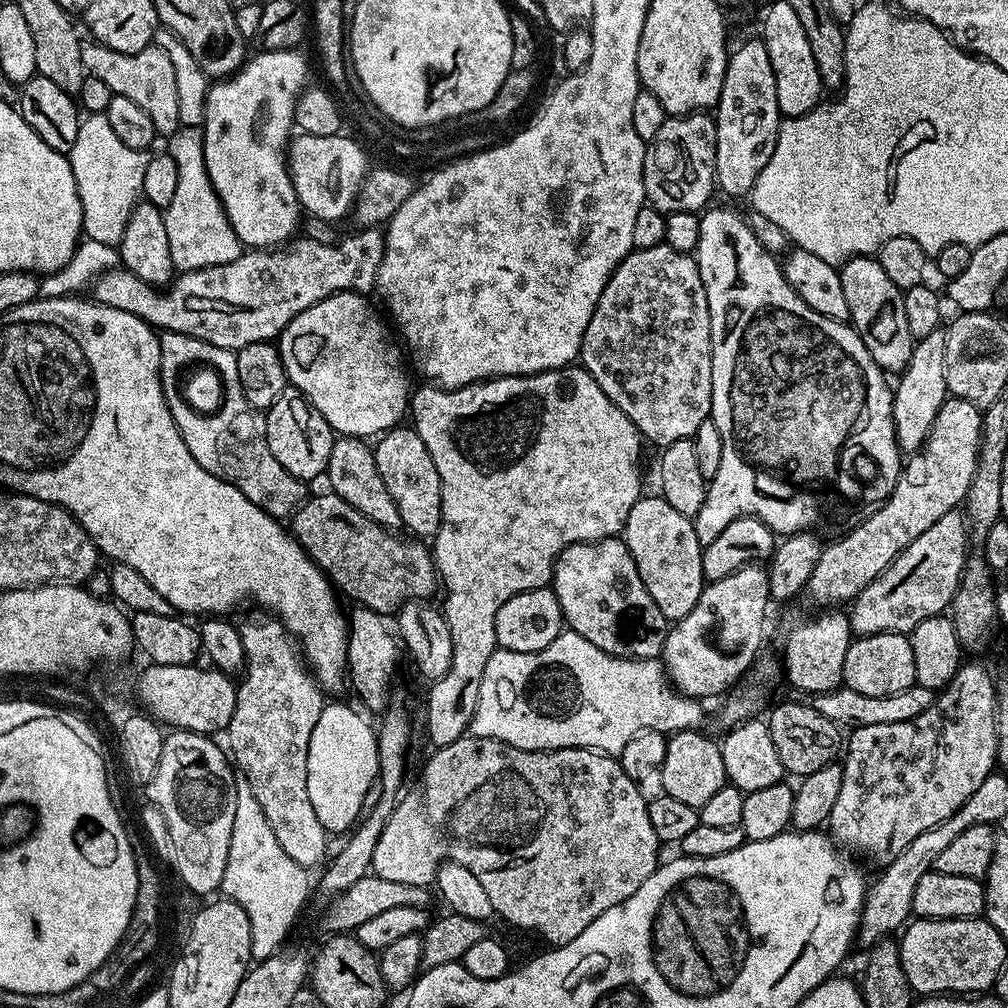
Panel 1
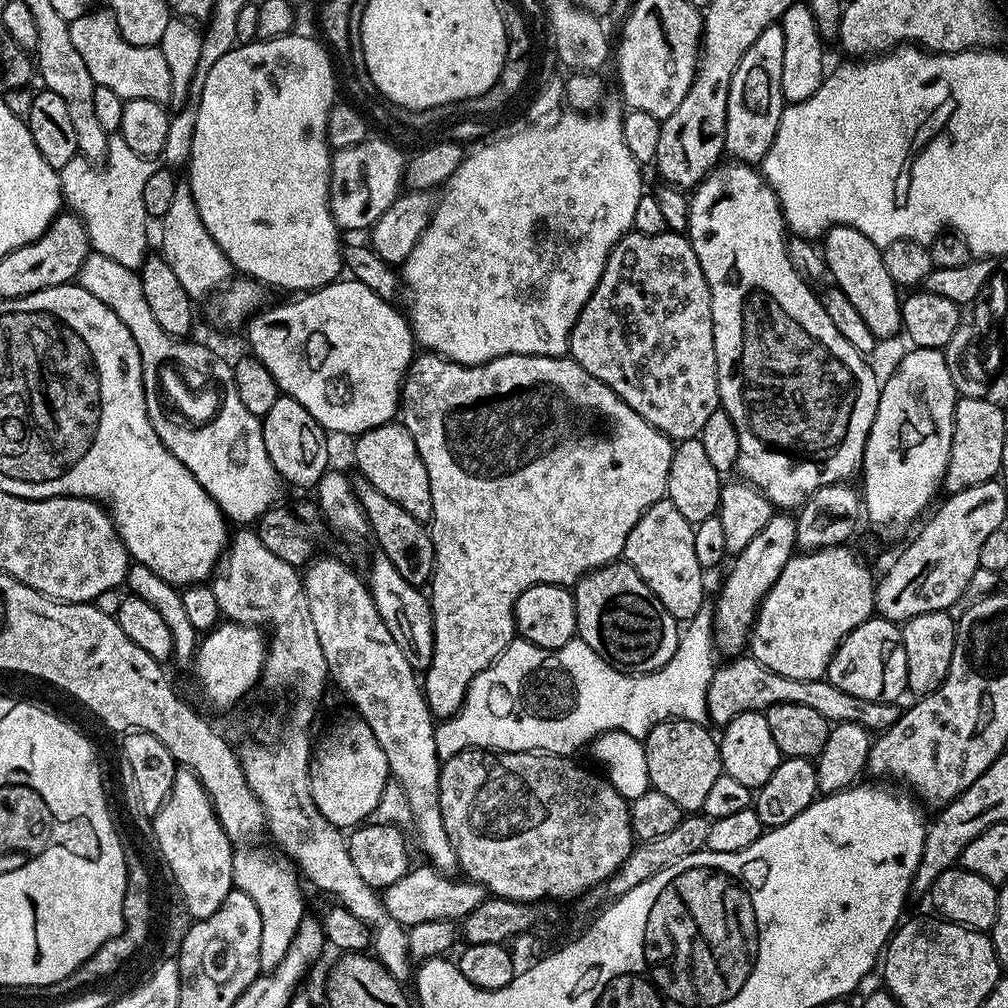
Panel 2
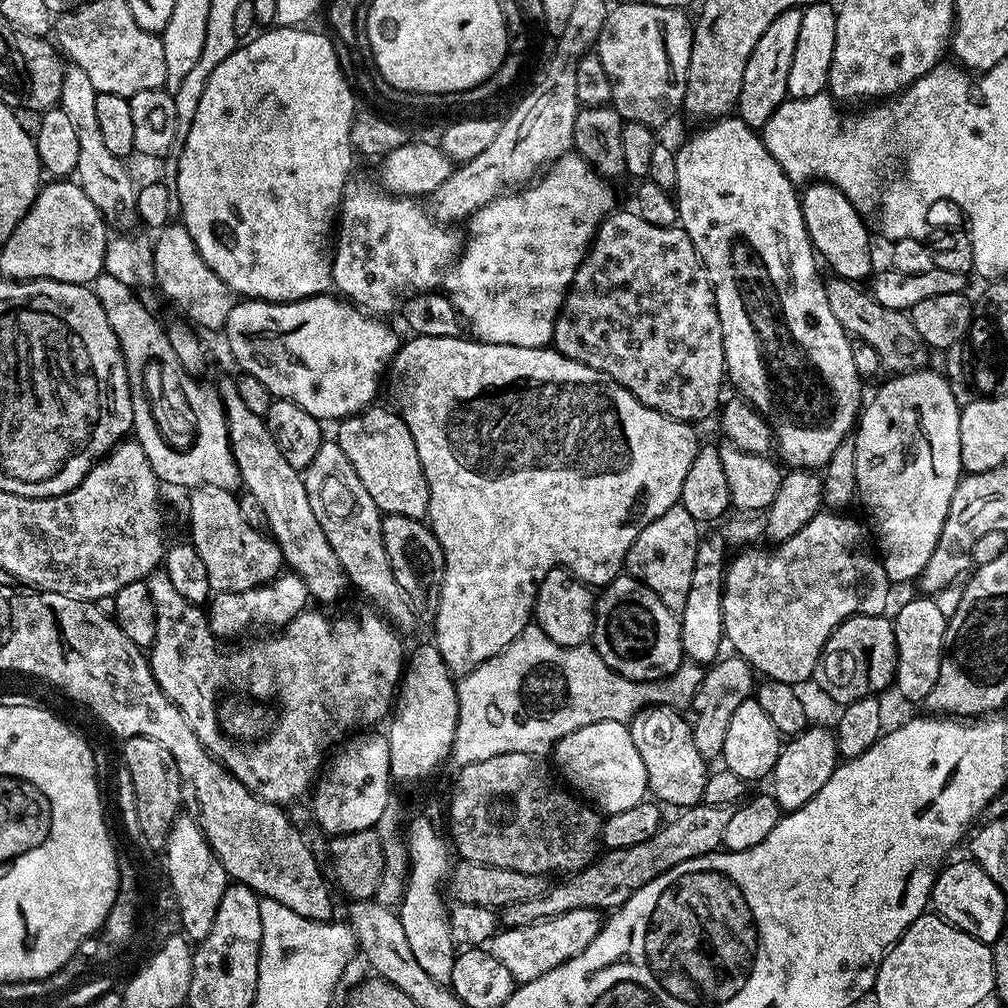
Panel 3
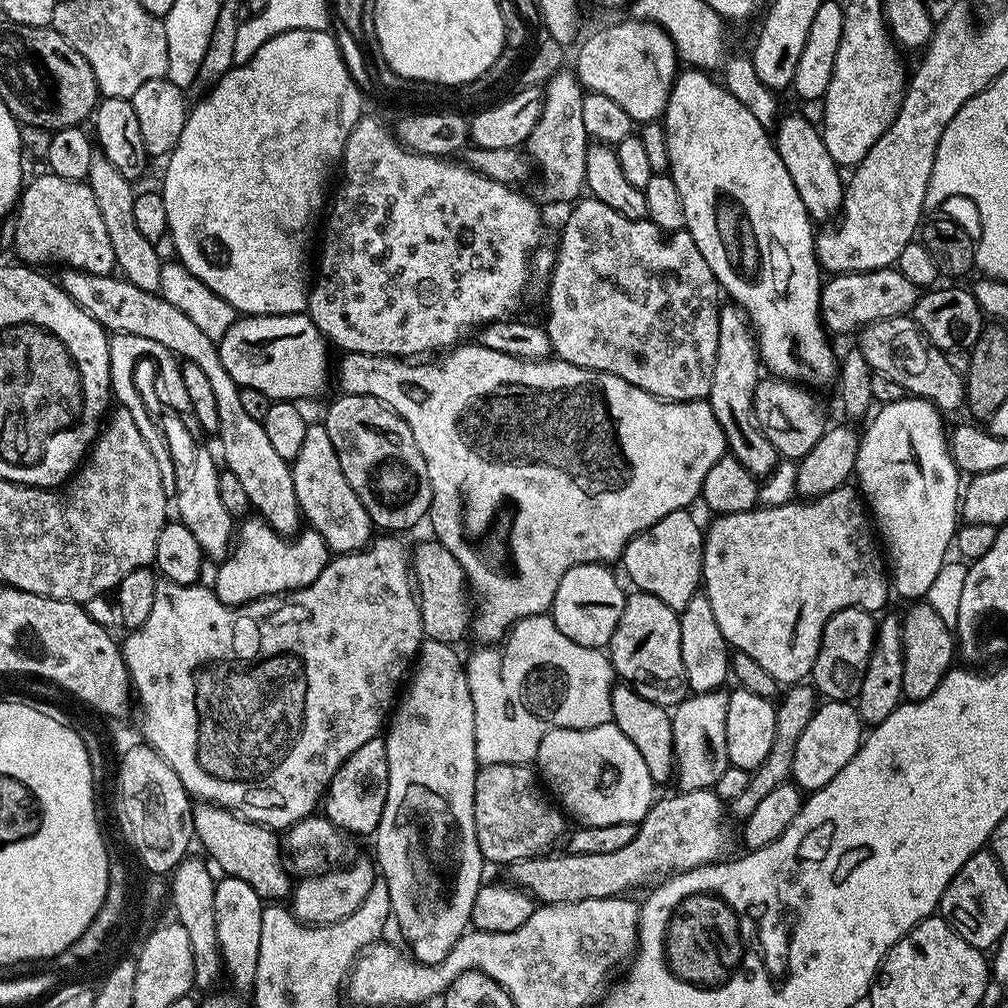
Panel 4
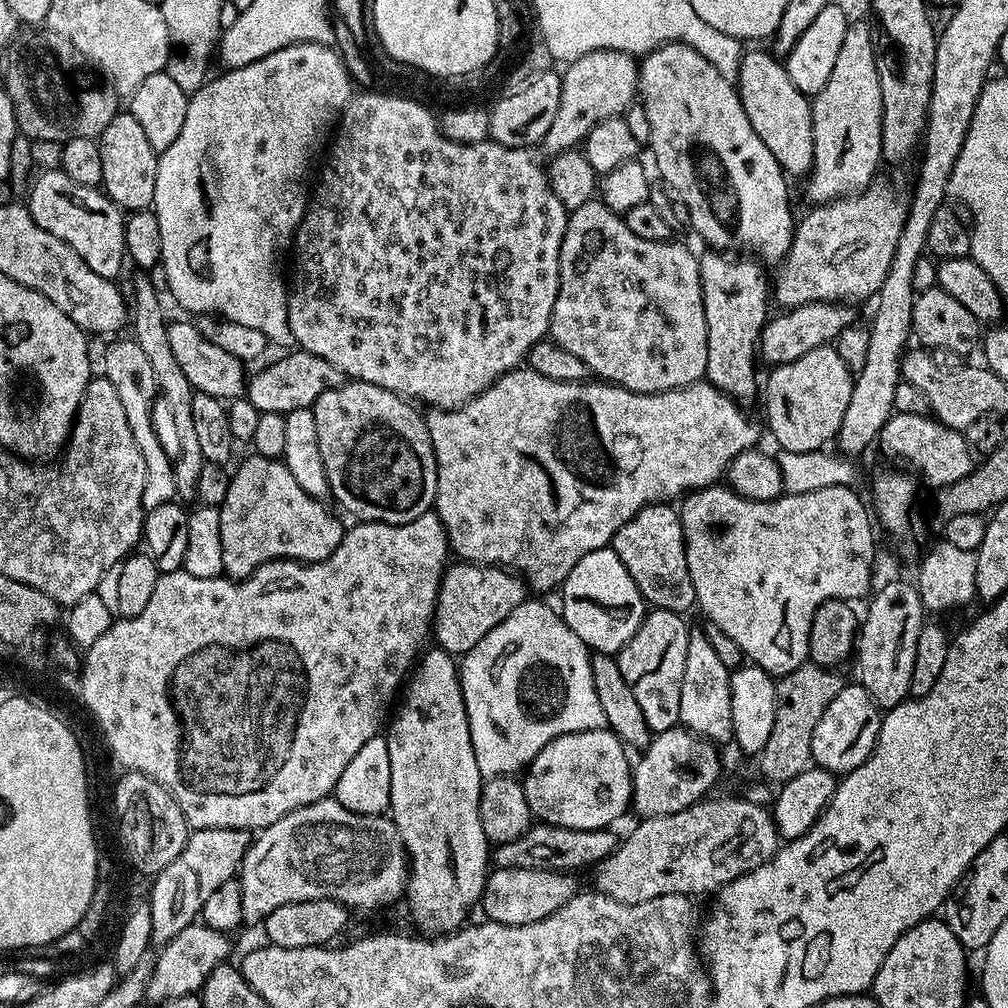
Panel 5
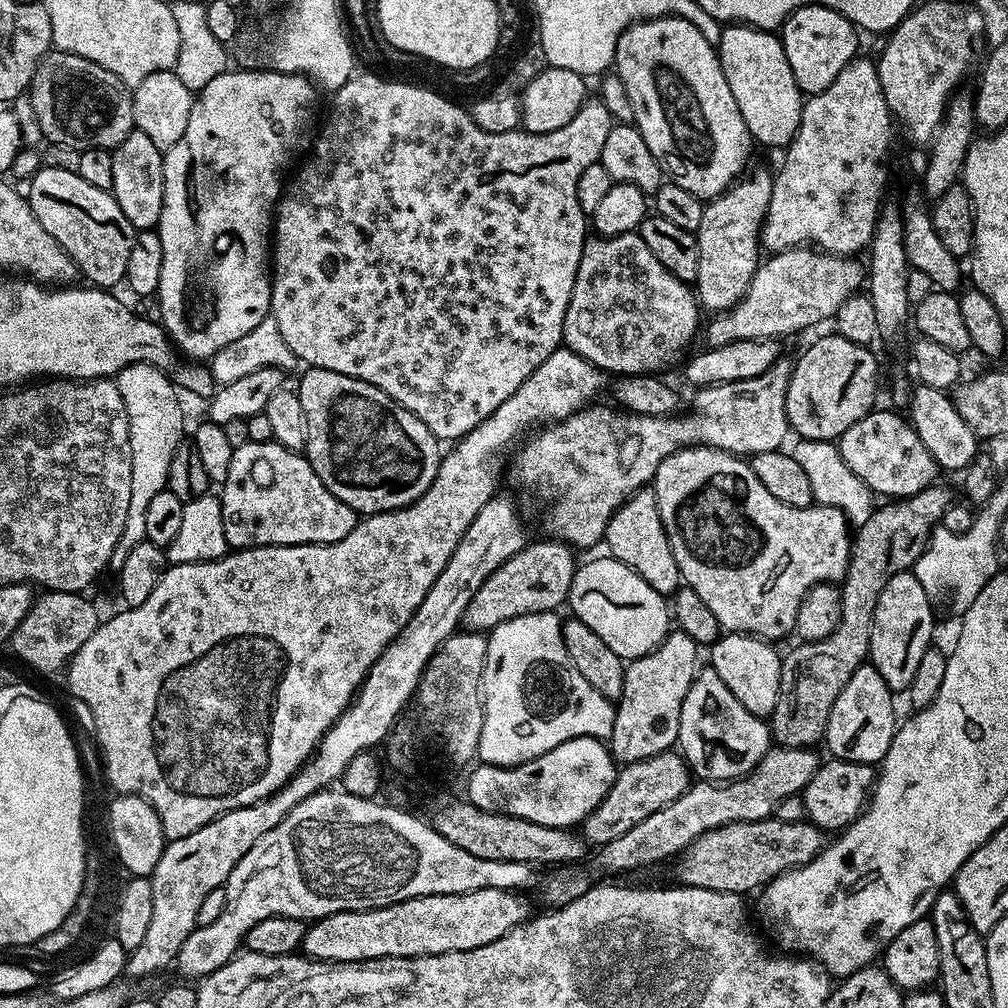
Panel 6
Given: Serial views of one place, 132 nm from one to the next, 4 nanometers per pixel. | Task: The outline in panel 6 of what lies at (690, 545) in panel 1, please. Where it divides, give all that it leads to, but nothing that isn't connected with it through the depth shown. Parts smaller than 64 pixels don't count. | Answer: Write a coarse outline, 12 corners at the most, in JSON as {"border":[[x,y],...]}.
{"border":[[639,488],[604,531],[612,559],[662,597],[682,581],[656,492]]}

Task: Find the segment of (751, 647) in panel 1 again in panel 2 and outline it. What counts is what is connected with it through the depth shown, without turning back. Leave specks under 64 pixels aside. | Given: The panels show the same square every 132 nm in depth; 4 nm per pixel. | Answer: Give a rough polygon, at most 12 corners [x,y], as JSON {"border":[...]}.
{"border":[[773,514],[714,607],[714,644],[745,651],[760,603],[796,551],[795,519]]}

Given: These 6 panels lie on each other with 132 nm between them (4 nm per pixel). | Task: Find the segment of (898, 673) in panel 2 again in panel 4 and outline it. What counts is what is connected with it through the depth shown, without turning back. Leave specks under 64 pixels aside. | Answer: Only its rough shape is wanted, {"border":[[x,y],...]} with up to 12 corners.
{"border":[[873,613],[828,619],[810,673],[821,697],[851,701],[876,641]]}

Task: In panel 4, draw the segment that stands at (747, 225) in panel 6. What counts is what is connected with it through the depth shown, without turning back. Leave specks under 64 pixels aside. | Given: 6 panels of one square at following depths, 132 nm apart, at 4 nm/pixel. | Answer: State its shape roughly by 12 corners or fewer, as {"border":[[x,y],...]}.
{"border":[[744,313],[718,314],[707,402],[728,452],[757,478],[782,459],[754,414],[761,379]]}

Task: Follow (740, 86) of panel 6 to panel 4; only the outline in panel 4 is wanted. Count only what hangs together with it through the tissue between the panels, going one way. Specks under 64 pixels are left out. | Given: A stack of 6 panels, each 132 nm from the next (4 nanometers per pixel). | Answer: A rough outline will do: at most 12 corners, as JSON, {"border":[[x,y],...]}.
{"border":[[783,115],[774,143],[813,222],[835,221],[846,180],[821,129]]}

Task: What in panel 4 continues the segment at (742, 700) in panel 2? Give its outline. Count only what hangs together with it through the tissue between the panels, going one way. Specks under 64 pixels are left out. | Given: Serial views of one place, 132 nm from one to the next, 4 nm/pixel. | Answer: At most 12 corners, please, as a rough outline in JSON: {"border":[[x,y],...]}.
{"border":[[728,692],[672,712],[675,783],[715,789],[729,767]]}

